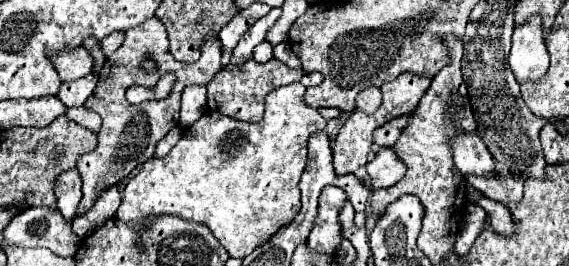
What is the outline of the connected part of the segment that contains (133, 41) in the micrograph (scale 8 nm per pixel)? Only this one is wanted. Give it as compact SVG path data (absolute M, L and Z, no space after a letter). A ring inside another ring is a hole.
M154 16L148 22L144 22L142 26L136 26L132 30L128 30L122 46L114 54L108 56L108 60L102 68L102 76L98 80L98 86L94 90L96 94L92 94L86 100L86 106L102 116L102 130L98 132L98 148L90 154L84 154L78 160L78 172L80 172L80 178L82 178L84 198L82 198L76 214L86 212L104 188L108 188L112 184L118 184L132 170L136 170L148 158L152 158L156 142L162 136L166 136L166 132L172 126L178 126L182 90L186 86L194 86L194 84L206 86L220 70L222 70L220 40L218 40L216 34L206 34L204 36L200 60L188 64L188 62L178 62L178 60L172 58L172 54L168 50L168 32L166 32L164 22L160 22L160 18ZM144 56L152 56L156 60L156 64L158 64L156 72L152 72L152 74L142 74L140 72L140 60ZM162 74L174 74L176 76L174 90L170 92L170 96L166 96L162 100L146 100L142 104L130 104L126 100L124 92L126 92L128 86L138 84L138 86L154 88Z

